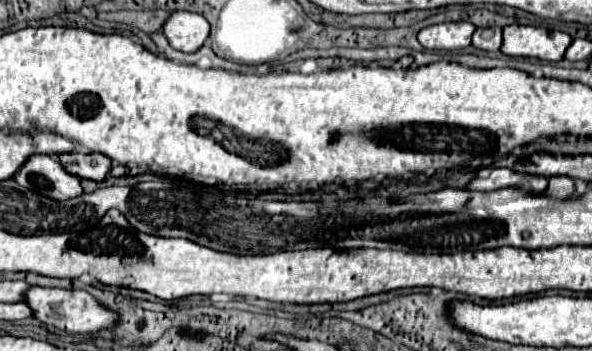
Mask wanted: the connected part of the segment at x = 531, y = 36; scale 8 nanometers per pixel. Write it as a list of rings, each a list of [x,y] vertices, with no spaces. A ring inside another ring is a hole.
[[[508,25],[504,27],[502,53],[510,57],[534,57],[542,61],[560,61],[572,37],[564,31]]]

